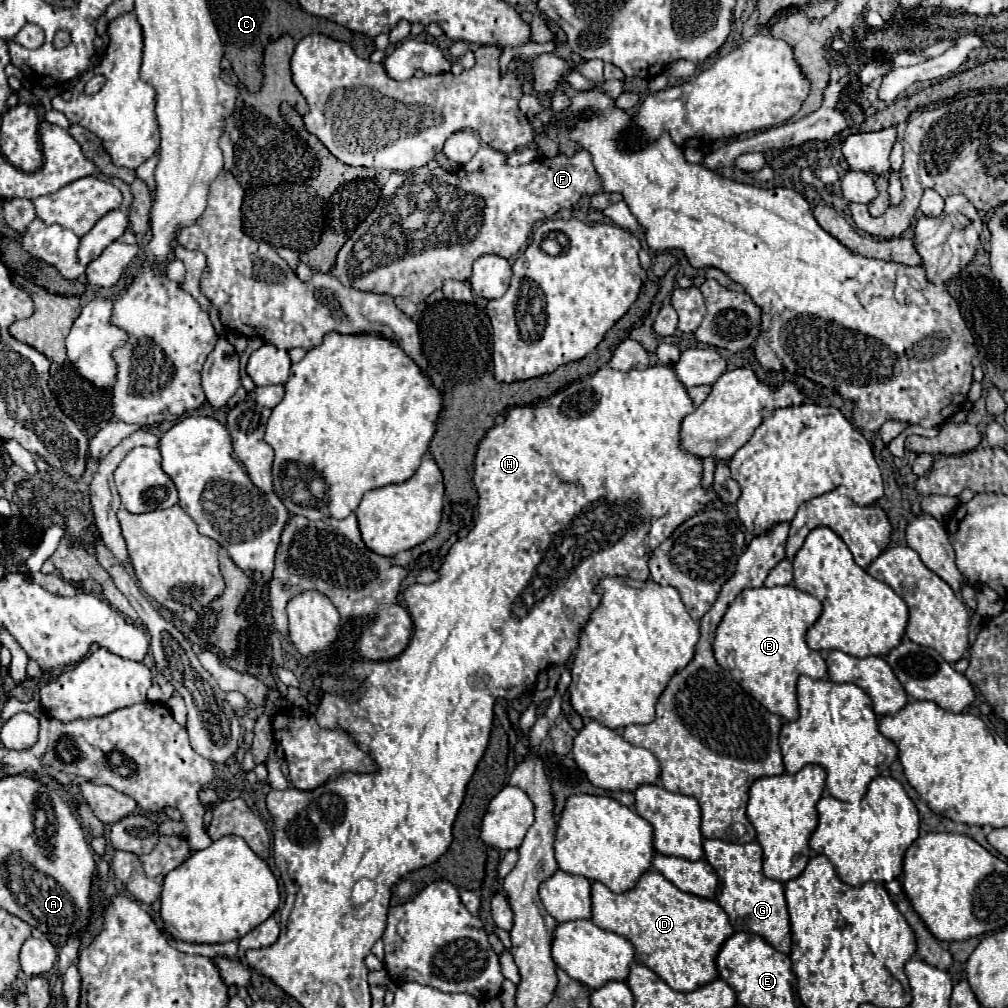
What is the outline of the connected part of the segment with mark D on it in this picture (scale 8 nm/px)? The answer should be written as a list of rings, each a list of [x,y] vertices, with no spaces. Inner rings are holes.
[[[648,870],[638,880],[636,888],[624,894],[614,894],[604,884],[592,882],[592,922],[604,930],[610,930],[628,938],[636,948],[636,962],[656,972],[672,990],[678,990],[678,992],[692,992],[718,978],[716,956],[722,944],[734,934],[728,922],[728,916],[714,900],[698,898],[694,894],[686,894],[678,890],[672,882],[668,882],[656,870]]]

